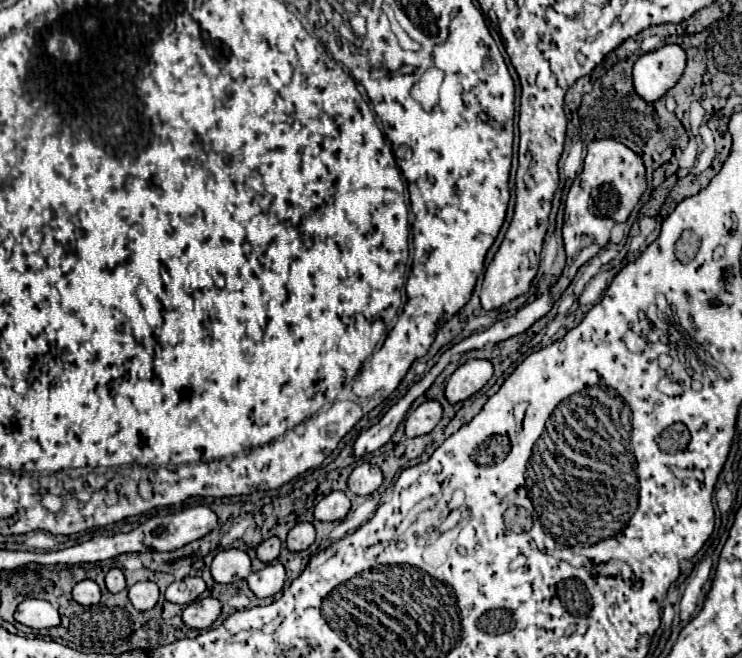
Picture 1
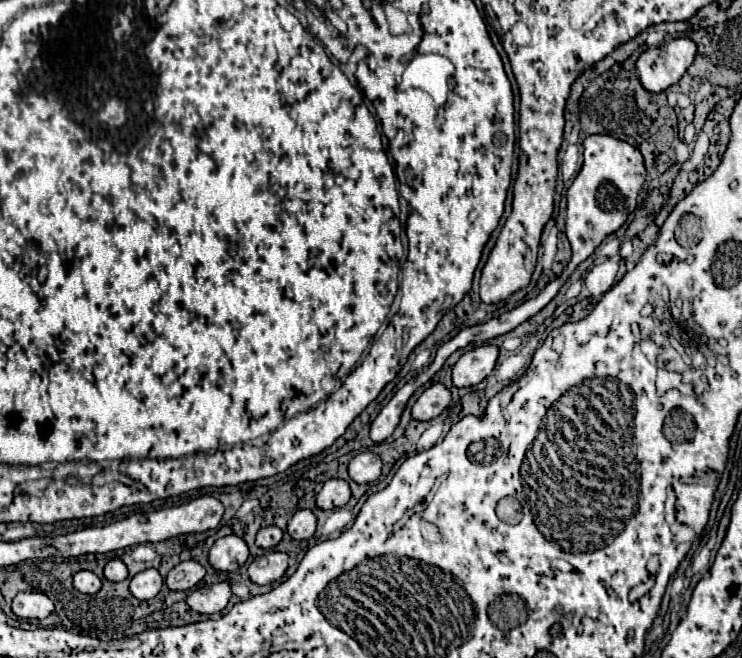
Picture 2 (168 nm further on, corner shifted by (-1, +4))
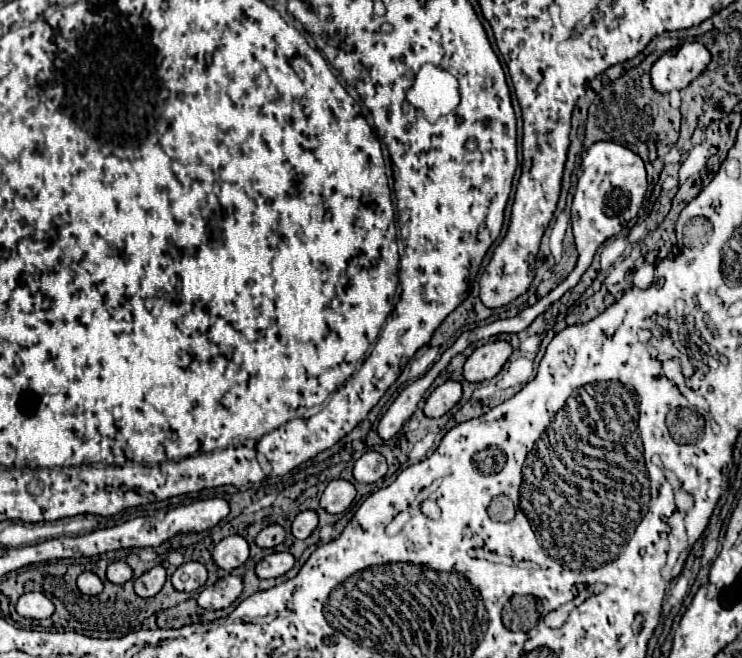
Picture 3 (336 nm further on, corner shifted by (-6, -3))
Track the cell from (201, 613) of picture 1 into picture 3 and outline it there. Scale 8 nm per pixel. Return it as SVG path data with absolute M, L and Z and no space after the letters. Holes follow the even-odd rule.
M228 574L224 578L220 578L214 586L204 588L196 600L204 610L224 610L240 594L242 594L242 578Z

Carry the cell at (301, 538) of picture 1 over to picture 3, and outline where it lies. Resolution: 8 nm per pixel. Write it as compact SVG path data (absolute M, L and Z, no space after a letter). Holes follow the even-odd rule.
M312 510L300 512L300 514L294 518L294 522L292 522L292 534L294 534L298 540L306 540L316 528L318 528L318 516L316 516L316 512L312 512Z

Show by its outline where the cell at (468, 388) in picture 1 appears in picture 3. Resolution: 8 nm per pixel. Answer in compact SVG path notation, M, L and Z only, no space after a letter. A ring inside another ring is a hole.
M496 340L496 342L476 348L464 364L464 380L484 382L484 380L494 378L502 370L510 354L512 354L512 346L504 340Z

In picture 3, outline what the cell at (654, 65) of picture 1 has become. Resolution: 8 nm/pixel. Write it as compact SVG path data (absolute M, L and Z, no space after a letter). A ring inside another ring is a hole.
M686 42L662 54L650 70L650 82L656 92L686 88L710 62L710 52L700 42Z

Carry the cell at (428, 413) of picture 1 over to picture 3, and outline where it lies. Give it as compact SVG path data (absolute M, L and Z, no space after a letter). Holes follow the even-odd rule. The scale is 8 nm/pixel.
M448 380L444 384L440 384L426 400L424 404L424 414L428 418L440 418L444 416L448 410L452 410L458 400L462 398L462 388L458 382L454 380Z

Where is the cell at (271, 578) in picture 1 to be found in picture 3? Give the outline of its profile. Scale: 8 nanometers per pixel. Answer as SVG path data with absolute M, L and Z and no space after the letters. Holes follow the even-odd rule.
M274 552L256 564L256 576L260 580L278 578L284 576L292 566L294 566L294 556L290 552Z

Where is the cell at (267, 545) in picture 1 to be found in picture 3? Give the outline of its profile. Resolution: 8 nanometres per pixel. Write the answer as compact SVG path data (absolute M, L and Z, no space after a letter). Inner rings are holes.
M272 524L272 526L266 526L258 536L256 536L256 544L260 548L276 548L278 544L284 542L284 528L278 526L278 524Z

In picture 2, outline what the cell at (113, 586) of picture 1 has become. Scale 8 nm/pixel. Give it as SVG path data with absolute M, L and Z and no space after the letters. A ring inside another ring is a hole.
M111 559L105 565L105 579L109 579L109 581L123 581L123 579L127 579L125 563L121 559Z

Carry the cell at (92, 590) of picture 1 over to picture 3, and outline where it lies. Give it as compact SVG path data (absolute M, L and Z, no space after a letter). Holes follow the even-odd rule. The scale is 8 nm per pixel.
M82 572L78 576L78 588L82 590L82 594L98 596L102 592L102 580L92 572Z

